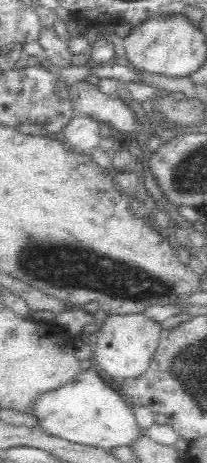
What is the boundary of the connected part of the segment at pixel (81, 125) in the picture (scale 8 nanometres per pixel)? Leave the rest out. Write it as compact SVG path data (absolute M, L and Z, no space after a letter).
M75 114L62 130L65 143L77 151L91 154L92 148L102 139L99 133L100 121L89 115Z

